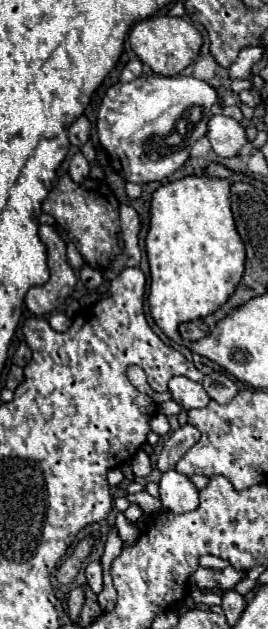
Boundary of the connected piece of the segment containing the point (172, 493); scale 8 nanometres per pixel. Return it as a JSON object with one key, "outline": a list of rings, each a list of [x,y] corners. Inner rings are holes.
{"outline":[[[168,470],[160,478],[160,500],[170,512],[192,512],[198,508],[198,490],[188,476]]]}

